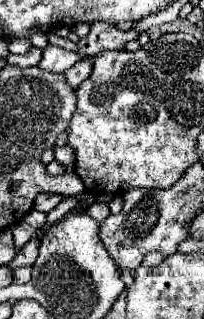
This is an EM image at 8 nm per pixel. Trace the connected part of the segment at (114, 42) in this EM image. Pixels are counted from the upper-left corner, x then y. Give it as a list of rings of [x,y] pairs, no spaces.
[[[95,22],[91,32],[77,42],[77,52],[81,58],[95,58],[103,50],[123,50],[129,40],[137,40],[137,32],[119,32],[111,24]]]

